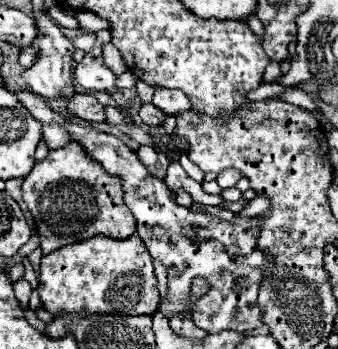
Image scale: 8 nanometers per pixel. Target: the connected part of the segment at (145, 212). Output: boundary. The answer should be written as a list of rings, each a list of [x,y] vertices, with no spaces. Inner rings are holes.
[[[18,93],[18,99],[40,123],[64,125],[72,133],[72,139],[82,143],[90,157],[100,161],[108,173],[122,177],[124,201],[138,221],[138,235],[146,243],[152,259],[160,261],[168,269],[168,291],[164,301],[158,305],[158,311],[166,319],[176,313],[190,311],[192,321],[208,333],[220,333],[224,329],[252,331],[264,325],[260,321],[260,305],[256,297],[260,293],[260,281],[264,281],[266,269],[272,265],[272,257],[256,249],[256,225],[252,225],[252,221],[260,221],[260,217],[236,213],[232,221],[222,221],[206,211],[194,213],[190,207],[178,205],[168,185],[152,175],[138,161],[136,153],[118,137],[66,123],[60,113],[52,111],[44,99],[34,93]],[[196,277],[204,277],[210,283],[210,291],[192,301],[190,287]]]

